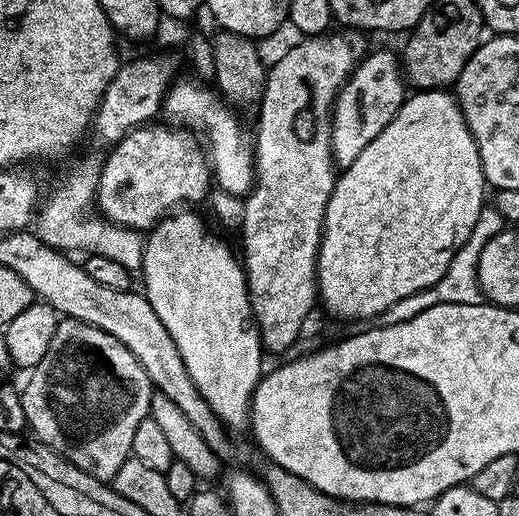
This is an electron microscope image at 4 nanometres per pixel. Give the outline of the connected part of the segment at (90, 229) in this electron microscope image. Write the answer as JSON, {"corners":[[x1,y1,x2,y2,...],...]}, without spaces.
{"corners":[[87,158,84,162,77,163,60,180,59,187,48,198,46,195,45,205,38,211,37,233,45,244,61,251,83,250,84,255,105,256,108,260,117,260,117,264,129,271,142,271,144,235,138,230,130,230,107,221,97,209,95,193,99,187,99,168,98,161]]}

